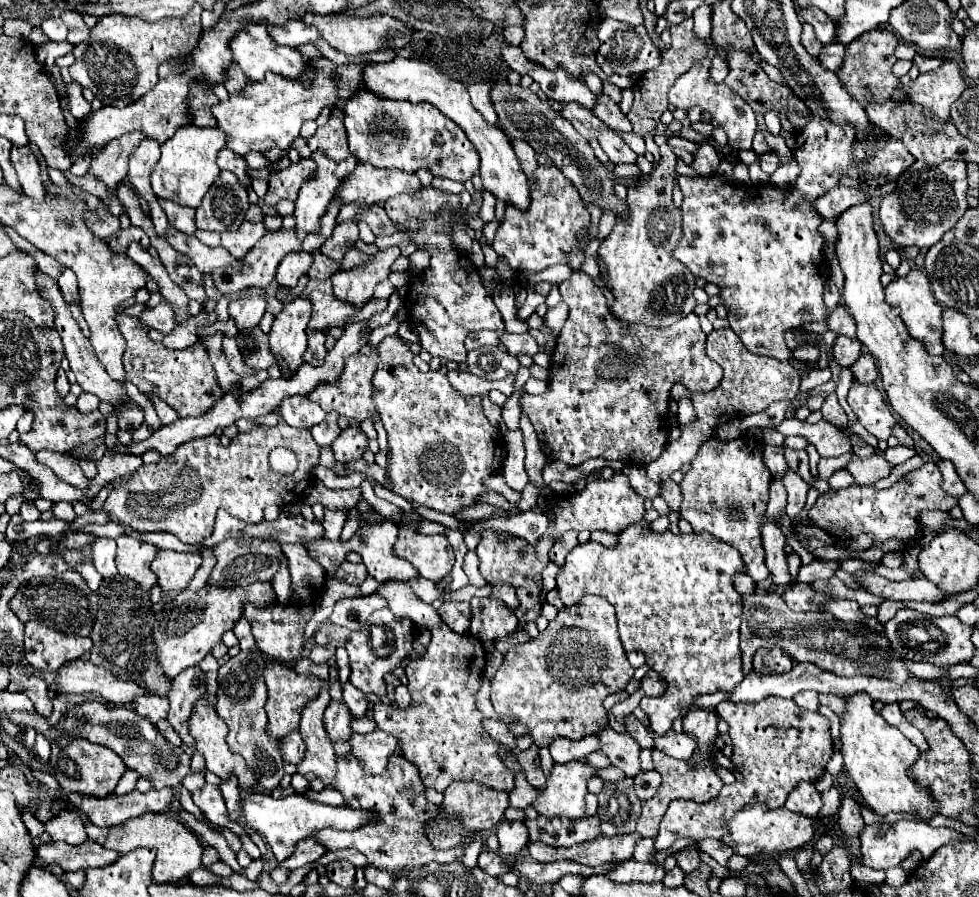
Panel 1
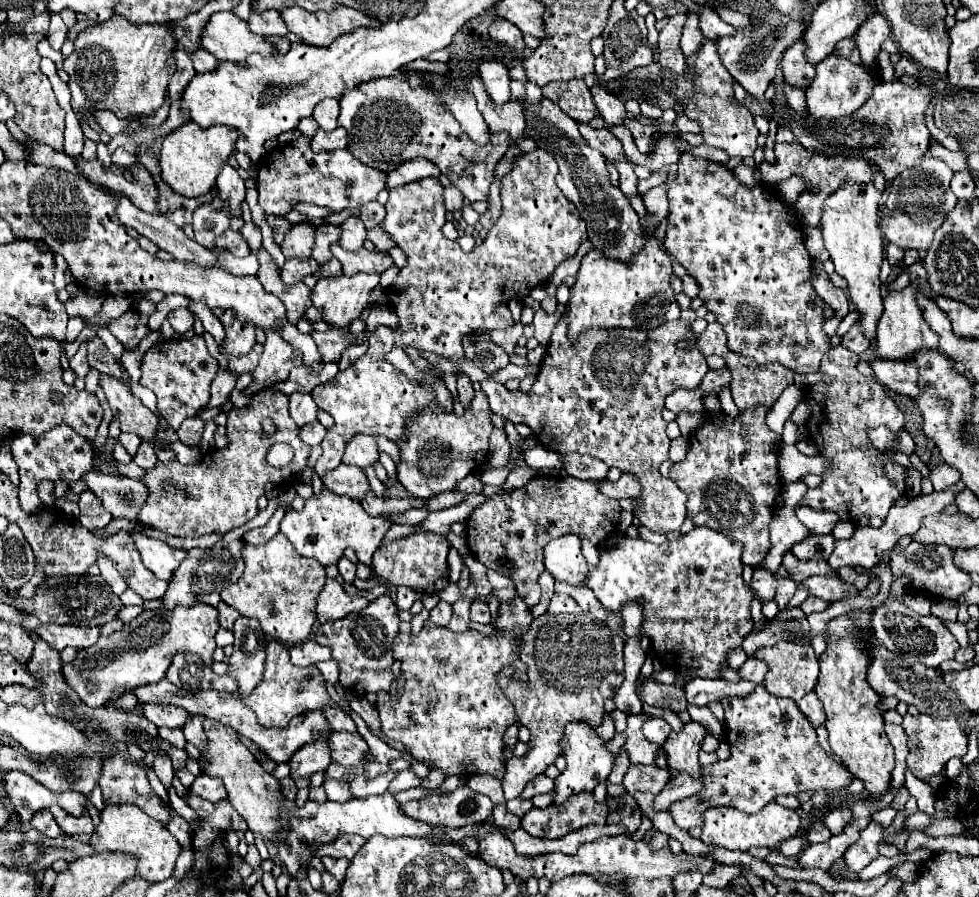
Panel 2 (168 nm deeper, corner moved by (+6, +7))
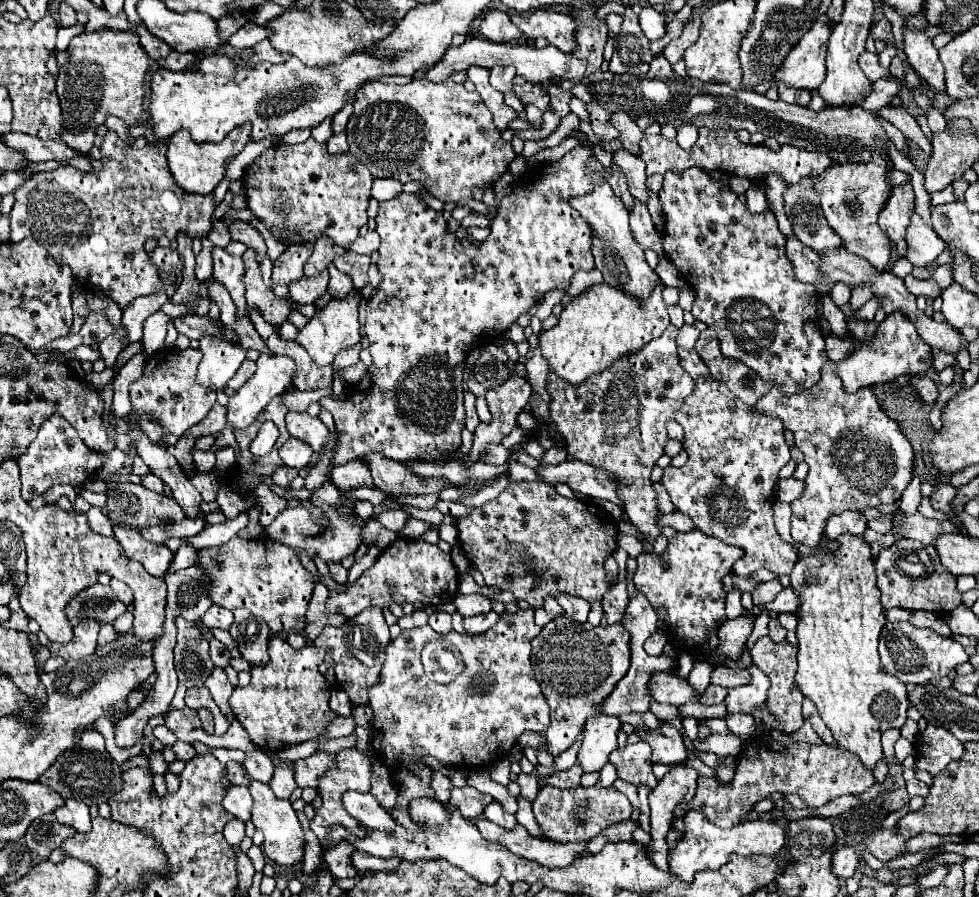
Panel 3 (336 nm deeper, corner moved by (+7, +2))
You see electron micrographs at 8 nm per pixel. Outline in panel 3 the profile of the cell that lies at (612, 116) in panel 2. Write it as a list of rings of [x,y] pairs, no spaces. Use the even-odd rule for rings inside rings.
[[[617,111],[611,115],[611,125],[619,131],[619,141],[623,143],[623,149],[639,155],[639,141],[643,139],[643,131],[635,125],[635,121],[625,111]]]

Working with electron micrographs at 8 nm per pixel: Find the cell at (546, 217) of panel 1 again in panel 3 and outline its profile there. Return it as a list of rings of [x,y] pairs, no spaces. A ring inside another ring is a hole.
[[[579,145],[561,161],[531,167],[515,181],[513,191],[499,203],[491,235],[479,247],[461,247],[453,233],[447,231],[443,215],[433,211],[417,193],[399,193],[381,203],[377,215],[377,233],[381,237],[377,267],[383,275],[383,283],[369,301],[371,309],[365,325],[373,363],[357,385],[345,389],[341,399],[323,397],[319,401],[337,425],[333,465],[343,465],[371,451],[379,451],[393,461],[427,461],[427,457],[435,457],[435,453],[447,453],[461,445],[461,429],[465,425],[461,383],[467,351],[483,347],[483,333],[485,341],[503,335],[509,325],[515,323],[521,313],[529,311],[547,291],[567,289],[567,281],[575,271],[593,269],[593,231],[569,205],[569,197],[591,191],[585,167],[591,167],[599,177],[613,183],[615,195],[621,197],[625,205],[631,205],[633,197],[619,169],[611,165],[611,173],[603,171],[601,163],[591,157],[591,151]]]

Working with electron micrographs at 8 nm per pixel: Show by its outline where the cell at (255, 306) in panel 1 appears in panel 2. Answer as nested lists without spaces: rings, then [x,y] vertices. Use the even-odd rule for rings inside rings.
[[[226,310],[220,316],[220,322],[226,330],[226,338],[220,344],[220,350],[230,356],[230,358],[238,358],[244,356],[252,350],[252,346],[256,344],[256,336],[254,336],[254,328],[252,324],[242,324],[238,322],[238,318],[234,316],[234,312]]]

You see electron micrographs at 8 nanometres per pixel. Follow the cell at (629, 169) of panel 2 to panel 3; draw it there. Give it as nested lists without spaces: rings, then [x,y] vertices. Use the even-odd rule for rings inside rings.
[[[637,201],[633,203],[631,211],[629,211],[629,219],[631,219],[631,229],[635,235],[635,241],[643,247],[643,249],[653,249],[657,253],[663,253],[663,243],[661,243],[661,233],[655,229],[651,215],[647,211],[647,205]]]

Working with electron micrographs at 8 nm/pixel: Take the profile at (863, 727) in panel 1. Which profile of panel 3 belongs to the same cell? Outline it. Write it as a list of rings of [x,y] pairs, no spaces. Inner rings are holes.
[[[839,537],[839,549],[833,551],[833,557],[827,555],[829,549],[817,545],[819,555],[805,557],[797,561],[791,571],[791,585],[801,597],[799,607],[799,625],[797,625],[797,639],[799,639],[799,669],[795,675],[797,685],[805,697],[809,697],[825,725],[831,729],[837,747],[841,751],[849,751],[861,759],[865,769],[875,769],[877,761],[883,759],[881,749],[881,733],[883,729],[903,727],[907,715],[907,689],[905,685],[891,673],[883,671],[877,641],[879,631],[885,625],[885,609],[879,601],[879,589],[875,579],[875,565],[871,547],[861,537]]]

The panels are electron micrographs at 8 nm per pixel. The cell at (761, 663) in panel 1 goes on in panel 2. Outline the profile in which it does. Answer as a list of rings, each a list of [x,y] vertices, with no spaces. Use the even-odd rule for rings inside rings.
[[[748,658],[744,662],[744,666],[738,670],[740,678],[750,680],[750,682],[756,682],[756,684],[760,684],[764,680],[764,674],[766,672],[768,672],[768,664],[764,664],[762,660],[756,660],[756,658]]]

